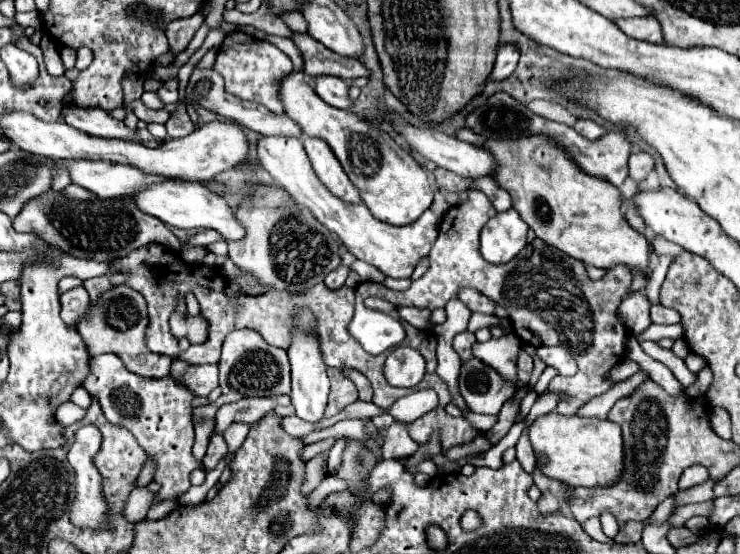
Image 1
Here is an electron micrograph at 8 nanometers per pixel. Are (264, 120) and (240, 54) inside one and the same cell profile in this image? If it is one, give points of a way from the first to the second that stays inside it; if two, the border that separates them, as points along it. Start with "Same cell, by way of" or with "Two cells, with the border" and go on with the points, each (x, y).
Two cells, with the border (213, 68), (223, 76), (225, 89), (234, 94), (235, 97), (247, 102), (262, 104), (262, 106), (265, 106), (274, 114), (285, 115)

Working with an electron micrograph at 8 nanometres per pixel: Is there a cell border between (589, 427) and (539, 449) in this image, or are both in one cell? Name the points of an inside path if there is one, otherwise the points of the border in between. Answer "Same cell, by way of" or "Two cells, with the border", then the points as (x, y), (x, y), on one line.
Same cell, by way of (563, 445)

